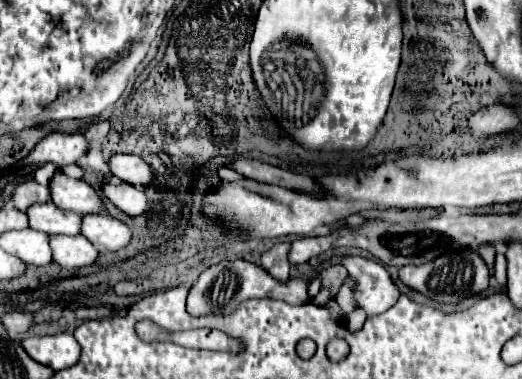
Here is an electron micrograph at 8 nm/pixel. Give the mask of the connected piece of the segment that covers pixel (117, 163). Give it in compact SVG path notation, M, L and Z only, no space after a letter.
M114 155L108 165L110 165L112 175L116 175L122 181L132 183L132 185L146 187L154 179L154 169L136 155Z

